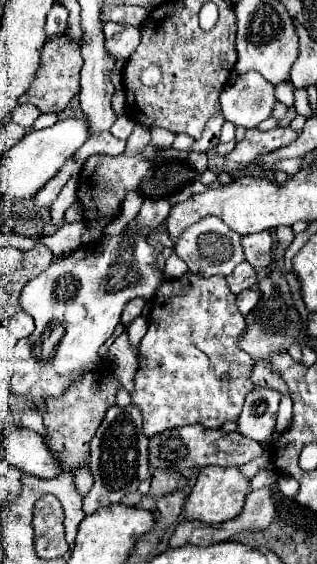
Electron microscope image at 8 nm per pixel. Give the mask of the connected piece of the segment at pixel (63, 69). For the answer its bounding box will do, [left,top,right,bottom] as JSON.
[21,36,81,114]

